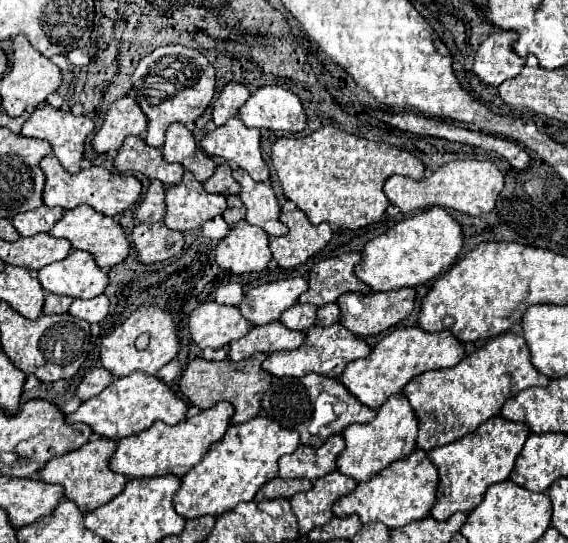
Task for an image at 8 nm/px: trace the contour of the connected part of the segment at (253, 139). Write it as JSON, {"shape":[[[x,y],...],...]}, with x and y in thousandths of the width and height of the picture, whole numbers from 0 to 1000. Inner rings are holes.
{"shape":[[[421,217],[400,221],[400,228],[361,247],[354,254],[354,276],[364,287],[386,287],[400,298],[414,298],[438,317],[449,335],[474,331],[474,306],[460,287],[460,250],[452,236],[435,236]]]}

